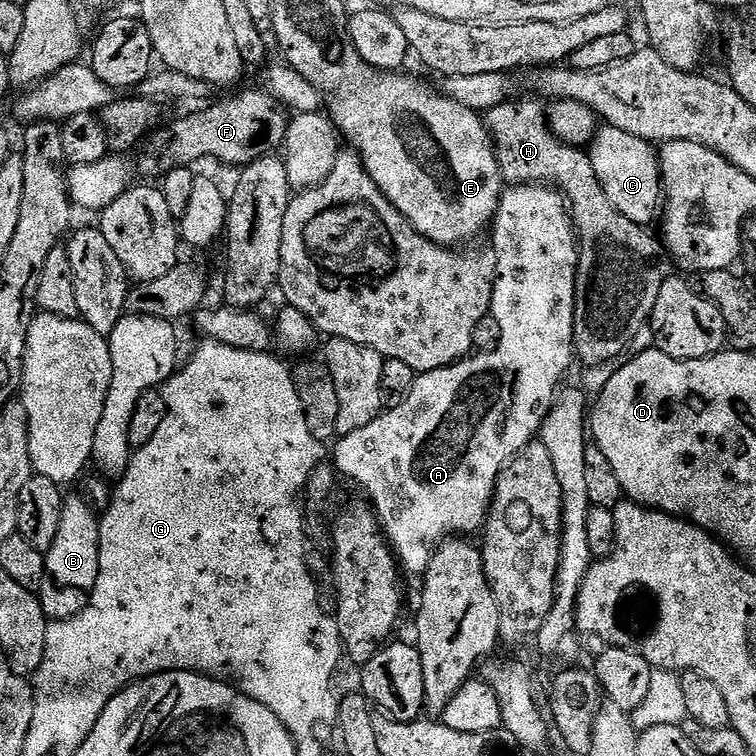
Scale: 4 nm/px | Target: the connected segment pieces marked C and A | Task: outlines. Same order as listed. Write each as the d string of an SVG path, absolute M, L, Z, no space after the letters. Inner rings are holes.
M600 126L592 138L590 155L594 174L598 174L598 182L602 182L602 190L606 198L630 222L651 225L651 220L658 216L662 204L660 187L660 164L658 152L649 141L638 138L634 134L626 134L626 130Z
M517 184L515 186L508 186L503 189L500 197L500 205L496 208L496 219L494 221L494 227L491 229L492 232L492 248L496 251L496 272L494 268L494 275L492 276L492 307L490 309L491 315L496 315L496 328L500 331L500 337L496 340L496 345L493 346L489 352L477 351L475 354L469 355L467 358L459 360L456 364L451 364L445 368L439 368L433 372L425 372L417 375L416 382L413 384L408 395L403 397L395 406L389 410L381 411L380 415L374 418L374 422L370 422L370 426L366 426L362 430L354 430L350 434L340 436L335 441L336 444L336 460L334 459L334 467L341 477L349 476L350 479L356 480L356 484L361 488L362 491L368 495L367 503L370 505L373 512L376 514L376 522L380 526L380 531L395 559L398 561L399 567L405 568L408 572L416 572L416 574L422 574L428 569L428 563L432 557L433 552L449 538L459 537L461 534L468 534L464 532L476 532L479 533L483 529L484 522L488 518L488 505L492 502L492 491L496 489L496 480L500 476L500 471L504 468L505 464L512 459L516 453L521 452L527 444L533 443L534 437L539 433L541 424L544 423L544 414L546 409L551 405L554 397L557 395L558 389L561 387L564 375L568 372L568 367L571 366L572 360L574 364L574 345L572 343L572 327L574 326L574 306L576 305L576 261L578 259L578 237L576 235L576 229L572 223L572 217L570 215L570 209L563 196L560 195L559 191L555 187L545 186L543 184Z

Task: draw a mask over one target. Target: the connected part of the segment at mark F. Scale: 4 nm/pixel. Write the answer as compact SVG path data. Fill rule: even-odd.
M263 87L250 88L241 96L232 96L229 100L211 104L204 106L209 108L201 112L192 112L174 121L169 128L161 127L153 131L139 149L141 152L136 160L137 170L144 176L160 178L165 172L195 165L195 160L204 160L207 156L213 156L224 164L243 166L283 145L289 113L278 106L276 97L271 96Z

